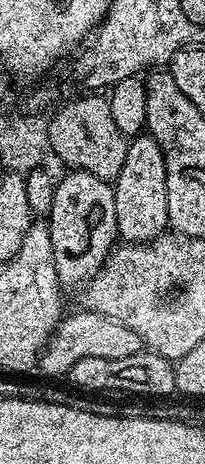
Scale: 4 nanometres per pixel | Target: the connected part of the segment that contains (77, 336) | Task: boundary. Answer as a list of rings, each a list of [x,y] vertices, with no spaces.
[[[78,309],[75,315],[67,314],[54,330],[40,356],[40,371],[46,375],[65,376],[80,361],[80,357],[128,357],[143,350],[142,339],[128,325],[102,313]]]

